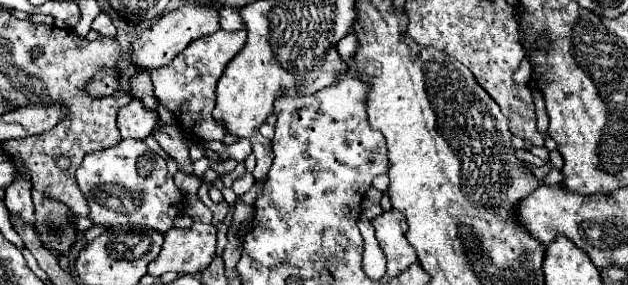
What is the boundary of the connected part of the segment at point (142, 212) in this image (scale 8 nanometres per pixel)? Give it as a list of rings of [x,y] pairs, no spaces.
[[[128,138],[106,150],[86,154],[82,164],[76,170],[76,182],[88,202],[88,208],[90,208],[88,218],[92,220],[92,224],[100,224],[100,226],[126,226],[132,222],[138,226],[148,226],[152,230],[160,230],[164,234],[166,230],[172,228],[172,220],[184,208],[182,192],[174,186],[174,180],[166,170],[166,160],[162,156],[154,154],[142,140]]]

